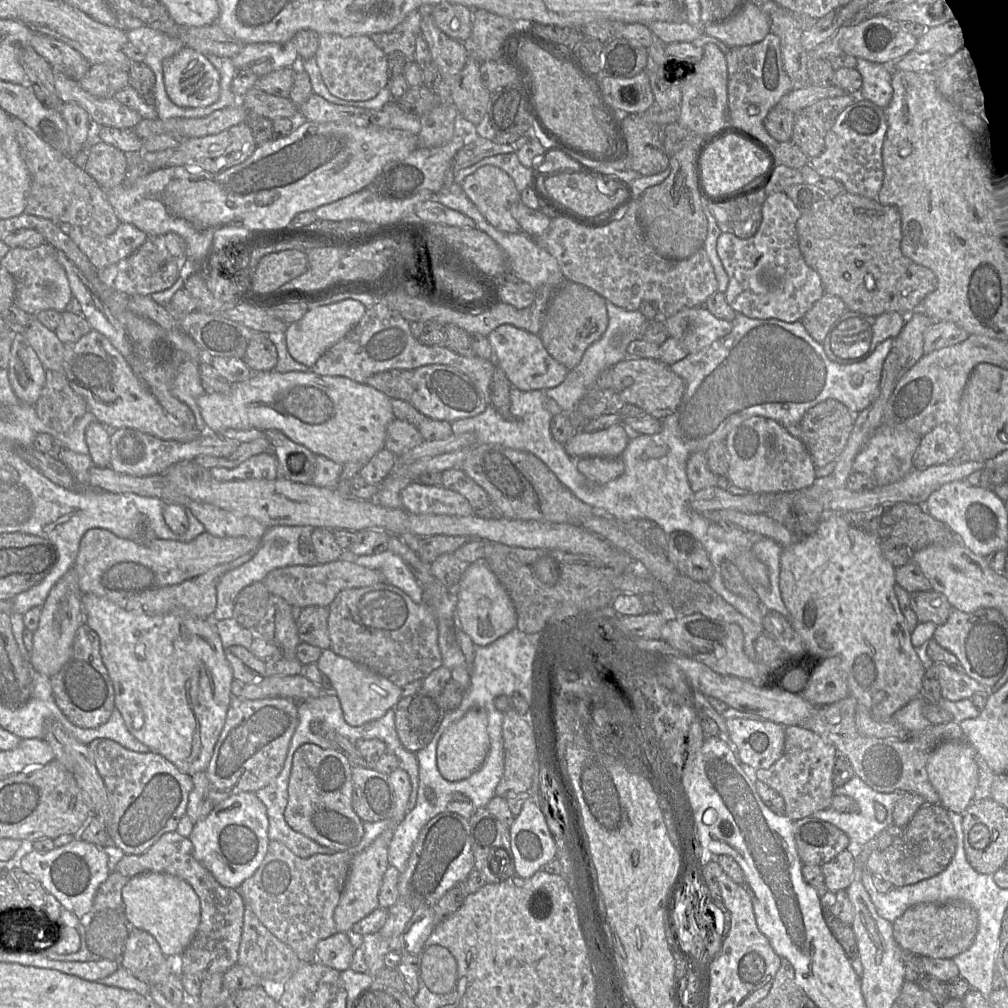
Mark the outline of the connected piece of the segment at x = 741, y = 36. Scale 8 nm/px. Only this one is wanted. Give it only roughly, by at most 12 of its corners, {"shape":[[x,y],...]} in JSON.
{"shape":[[753,3],[704,33],[728,47],[755,44],[770,32],[770,17]]}

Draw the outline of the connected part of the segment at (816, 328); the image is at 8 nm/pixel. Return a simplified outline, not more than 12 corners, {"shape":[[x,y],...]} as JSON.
{"shape":[[824,294],[800,320],[823,344],[847,311],[837,296]]}

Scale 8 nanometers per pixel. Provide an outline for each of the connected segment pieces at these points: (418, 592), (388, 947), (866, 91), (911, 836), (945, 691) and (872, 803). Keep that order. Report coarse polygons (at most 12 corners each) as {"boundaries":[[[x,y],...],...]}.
{"boundaries":[[[390,550],[353,563],[379,571],[385,583],[425,603],[423,586]],[[403,900],[387,909],[383,927],[363,936],[368,973],[400,953],[401,935],[414,914]],[[857,58],[858,96],[885,109],[893,95],[891,64]],[[921,806],[867,869],[893,887],[941,873],[956,849],[949,812]],[[945,663],[936,671],[942,698],[970,699],[989,689]],[[855,774],[834,795],[852,797],[857,812],[830,807],[813,816],[862,847],[893,824],[905,792],[877,792]]]}

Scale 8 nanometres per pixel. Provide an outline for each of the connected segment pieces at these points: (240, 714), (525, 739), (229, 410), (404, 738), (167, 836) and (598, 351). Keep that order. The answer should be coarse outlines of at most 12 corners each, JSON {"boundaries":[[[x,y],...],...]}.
{"boundaries":[[[298,704],[231,705],[206,770],[213,804],[283,769]],[[533,709],[504,713],[504,773],[495,795],[527,792],[534,774]],[[253,372],[197,405],[209,433],[277,430],[342,465],[382,450],[391,398]],[[423,687],[401,697],[395,726],[412,753],[425,748],[445,713],[441,696]],[[163,834],[115,871],[177,876],[200,899],[182,975],[203,980],[238,961],[245,907],[192,842]],[[608,300],[608,326],[560,385],[545,391],[577,407],[604,370],[627,358],[648,323]]]}

